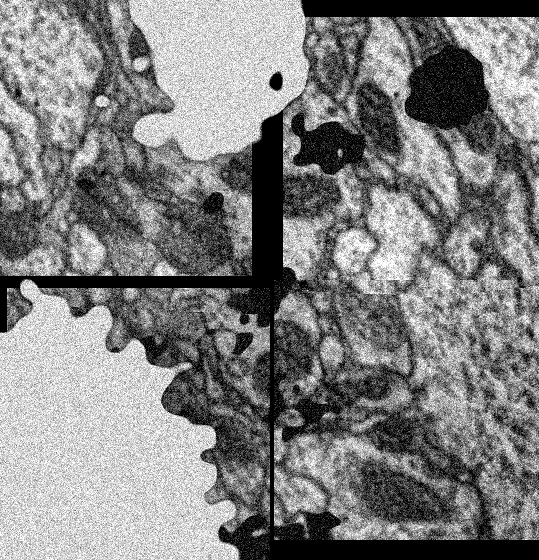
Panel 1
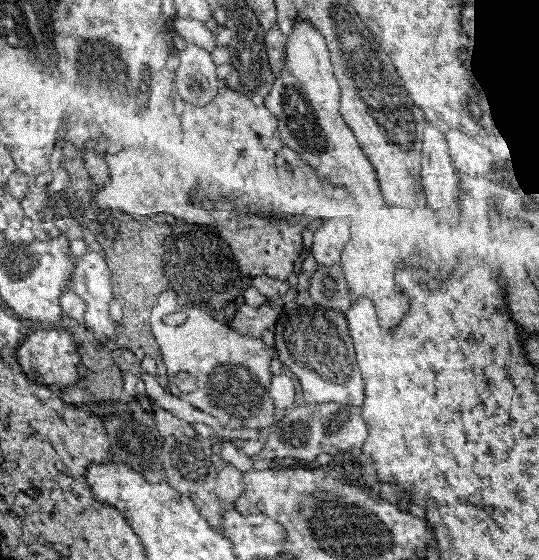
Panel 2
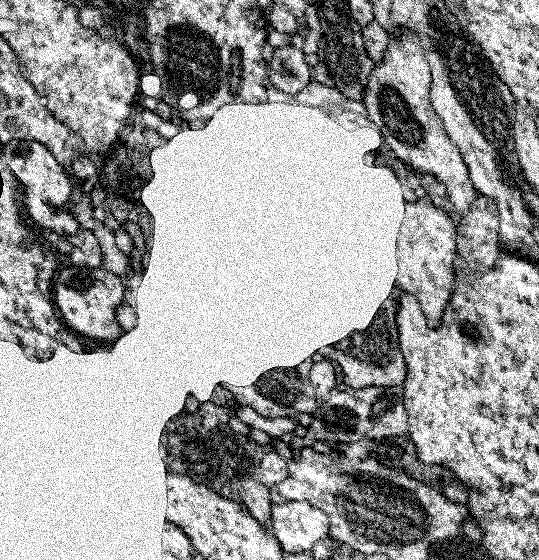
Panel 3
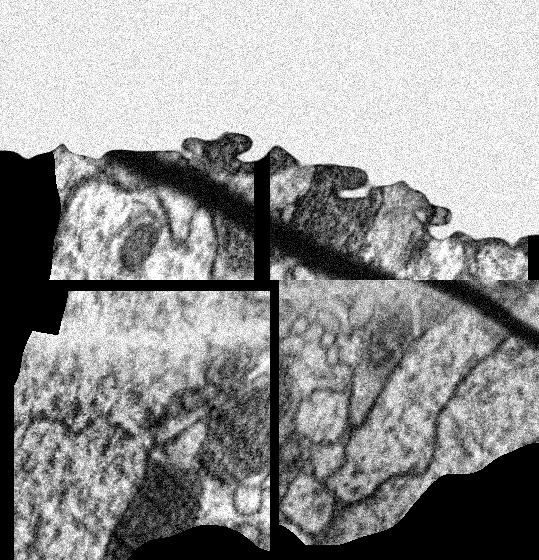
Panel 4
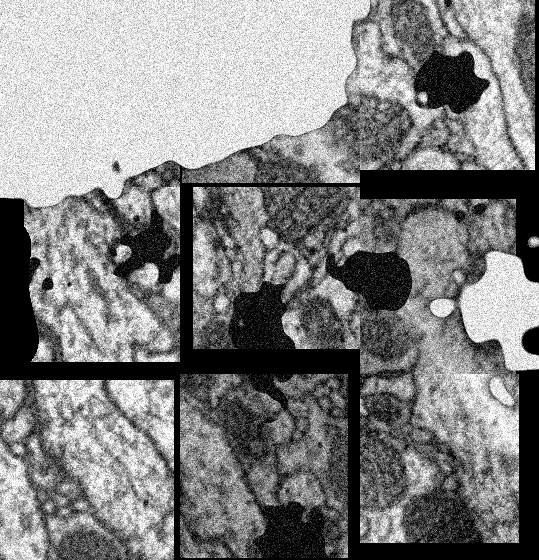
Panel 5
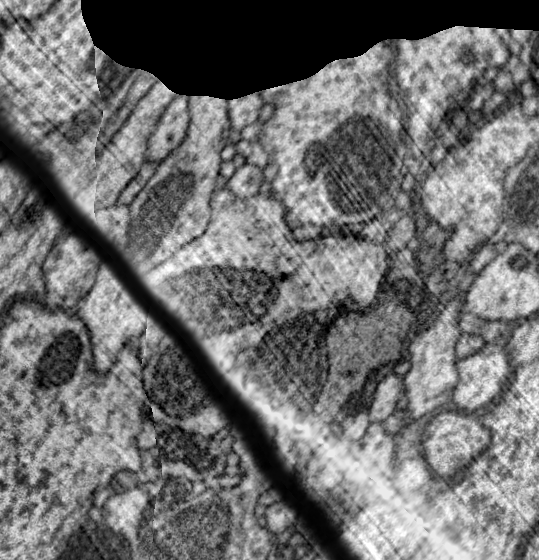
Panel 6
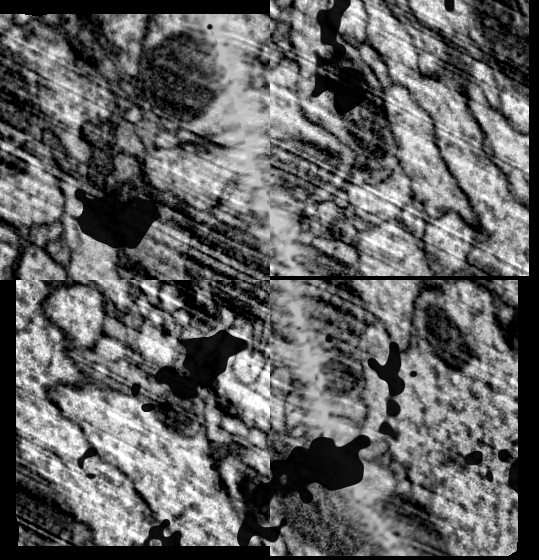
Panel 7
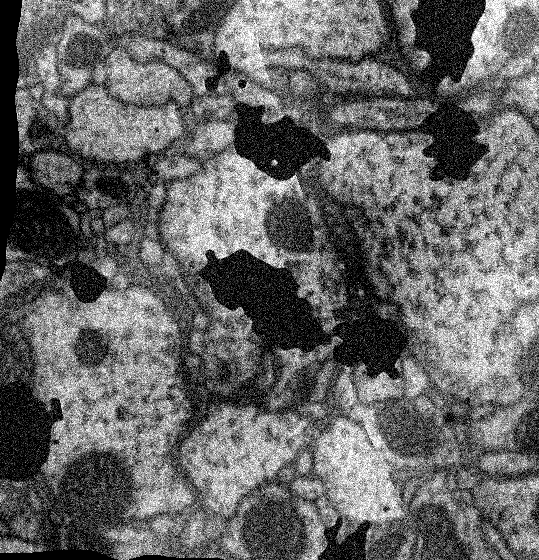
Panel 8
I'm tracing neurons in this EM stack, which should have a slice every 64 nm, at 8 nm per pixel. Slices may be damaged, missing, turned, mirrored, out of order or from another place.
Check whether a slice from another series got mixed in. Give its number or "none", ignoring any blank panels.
8

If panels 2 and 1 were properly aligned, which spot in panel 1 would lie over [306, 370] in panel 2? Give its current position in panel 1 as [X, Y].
[353, 333]

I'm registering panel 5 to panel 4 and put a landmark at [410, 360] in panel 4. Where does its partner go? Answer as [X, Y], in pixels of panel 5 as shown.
[217, 433]

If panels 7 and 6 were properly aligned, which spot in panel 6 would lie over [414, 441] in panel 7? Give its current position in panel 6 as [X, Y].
[88, 467]

